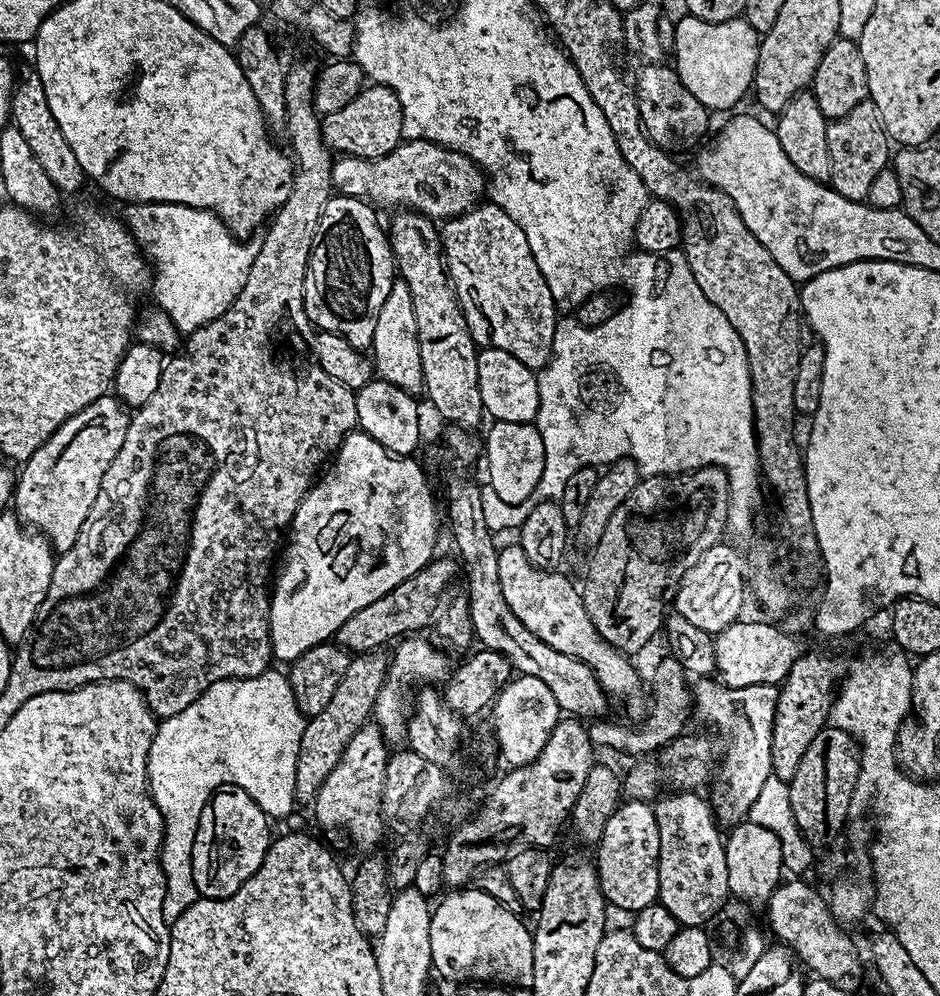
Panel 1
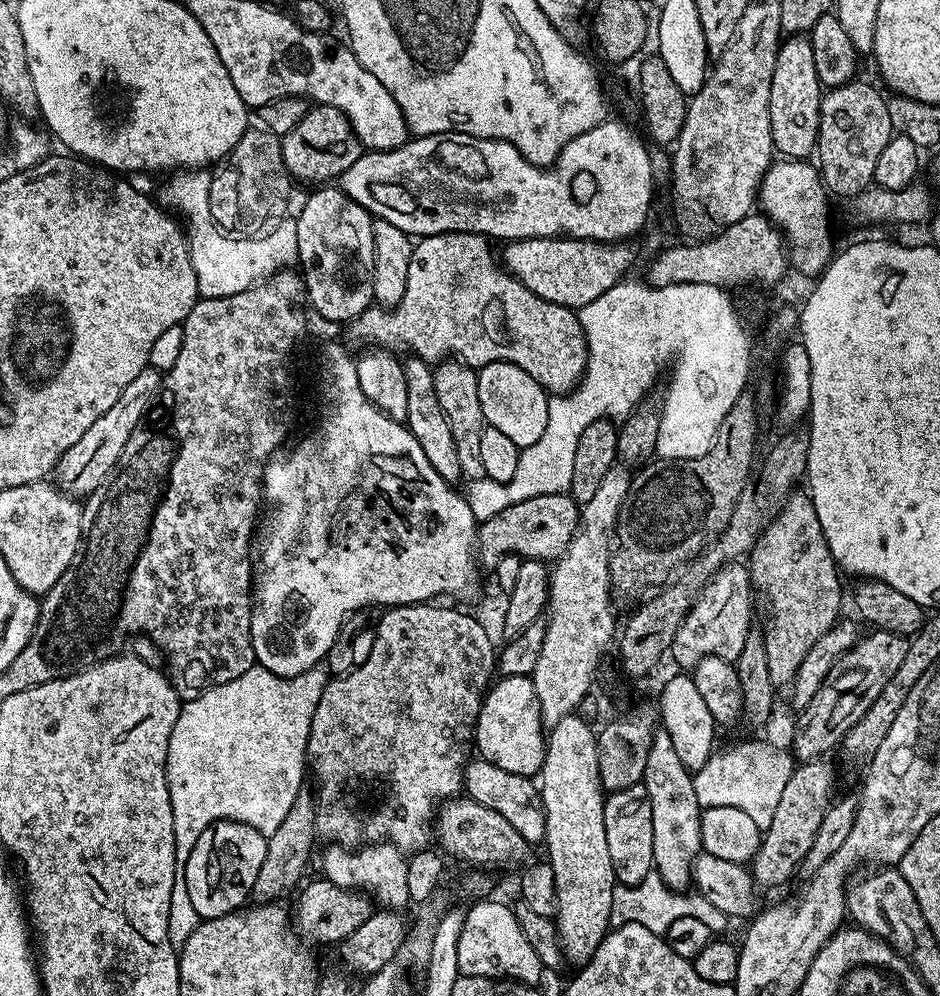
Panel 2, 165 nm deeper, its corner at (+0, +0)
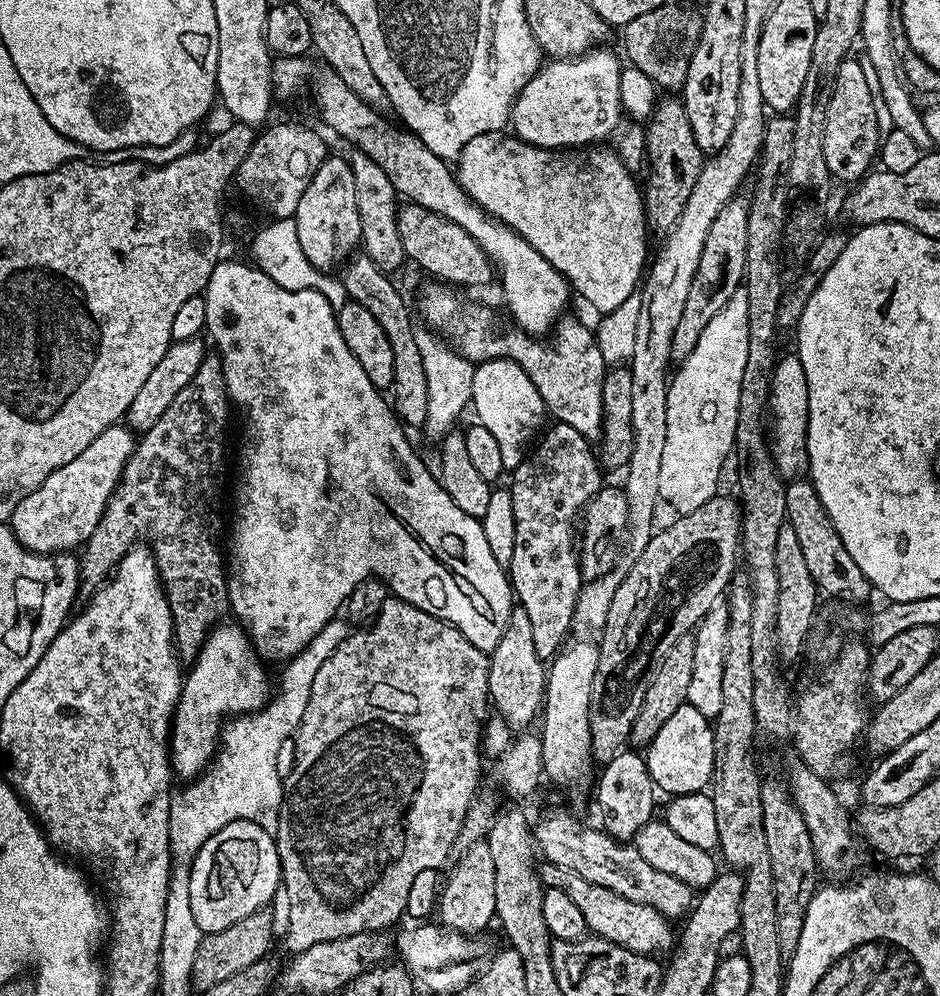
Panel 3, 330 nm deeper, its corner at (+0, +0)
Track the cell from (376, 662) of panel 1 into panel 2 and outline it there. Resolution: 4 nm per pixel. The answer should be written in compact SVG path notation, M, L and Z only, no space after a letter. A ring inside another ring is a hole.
M302 790L298 798L294 798L294 806L290 806L285 820L278 825L278 830L274 830L272 836L267 837L267 842L266 858L262 858L262 867L259 868L258 878L254 878L252 887L251 899L256 902L279 901L284 898L280 896L286 895L292 887L295 889L305 879L304 871L308 868L312 847L318 844L316 798L311 791Z

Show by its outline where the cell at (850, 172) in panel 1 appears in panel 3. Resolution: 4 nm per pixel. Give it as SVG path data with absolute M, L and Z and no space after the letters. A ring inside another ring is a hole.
M859 59L844 60L834 81L834 95L830 97L830 106L826 110L826 134L822 134L822 150L826 153L826 166L833 181L863 180L877 159L881 139L874 98L866 83L865 71Z

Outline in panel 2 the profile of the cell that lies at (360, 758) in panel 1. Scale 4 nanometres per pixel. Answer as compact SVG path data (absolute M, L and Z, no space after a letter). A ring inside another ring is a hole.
M377 842L367 846L328 846L325 849L323 879L334 882L334 886L339 888L359 890L388 910L404 910L404 907L409 907L406 890L408 856L399 848L387 842Z

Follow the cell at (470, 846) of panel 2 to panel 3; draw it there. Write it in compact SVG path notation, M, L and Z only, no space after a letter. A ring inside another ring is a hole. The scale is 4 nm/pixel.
M547 862L541 863L538 868L540 883L545 888L560 888L582 910L582 918L586 918L588 932L602 936L630 950L639 952L641 956L660 954L673 947L674 934L669 917L663 916L654 906L646 906L642 902L630 902L630 898L622 898L622 894L614 894L614 890L606 890L606 886L597 886L595 882L586 882L582 874L574 874L566 866L558 866Z

